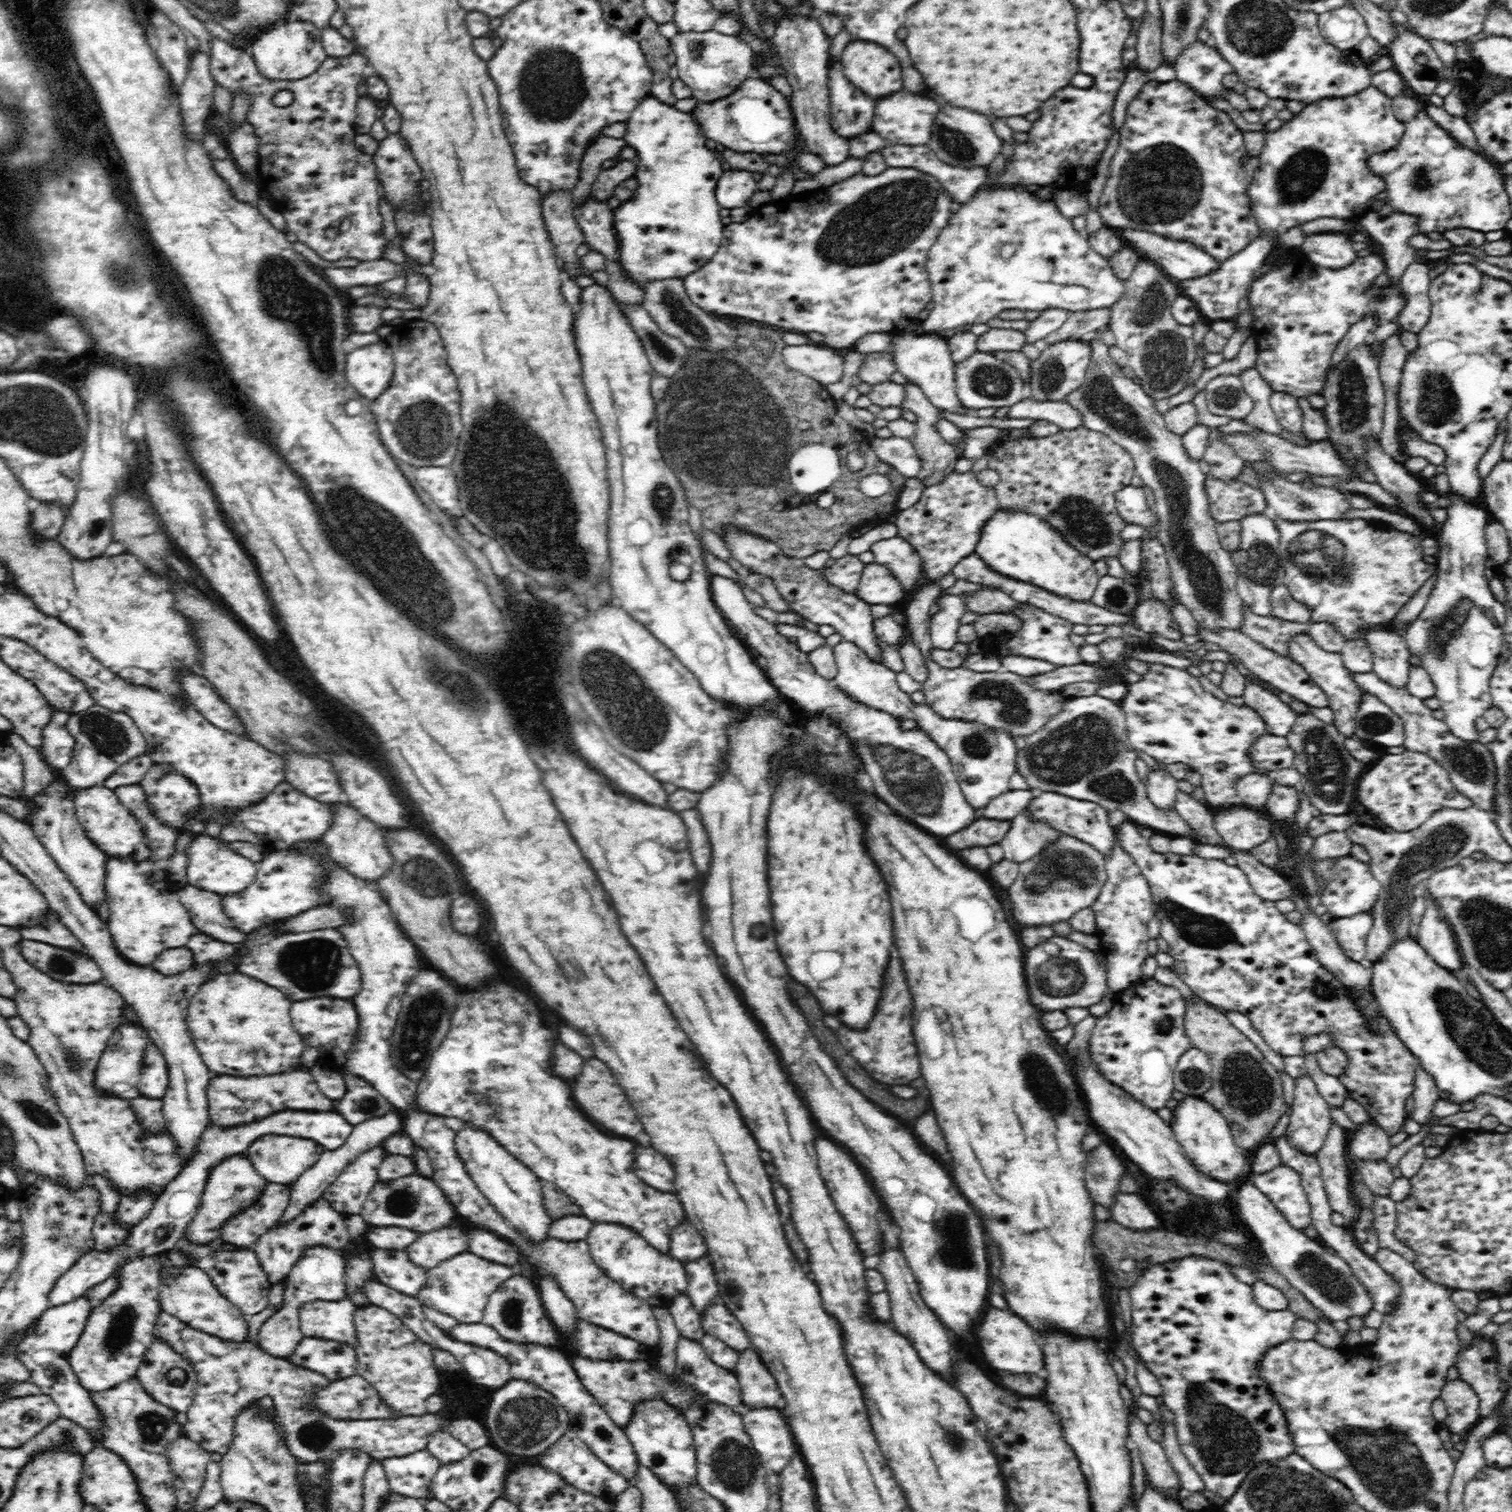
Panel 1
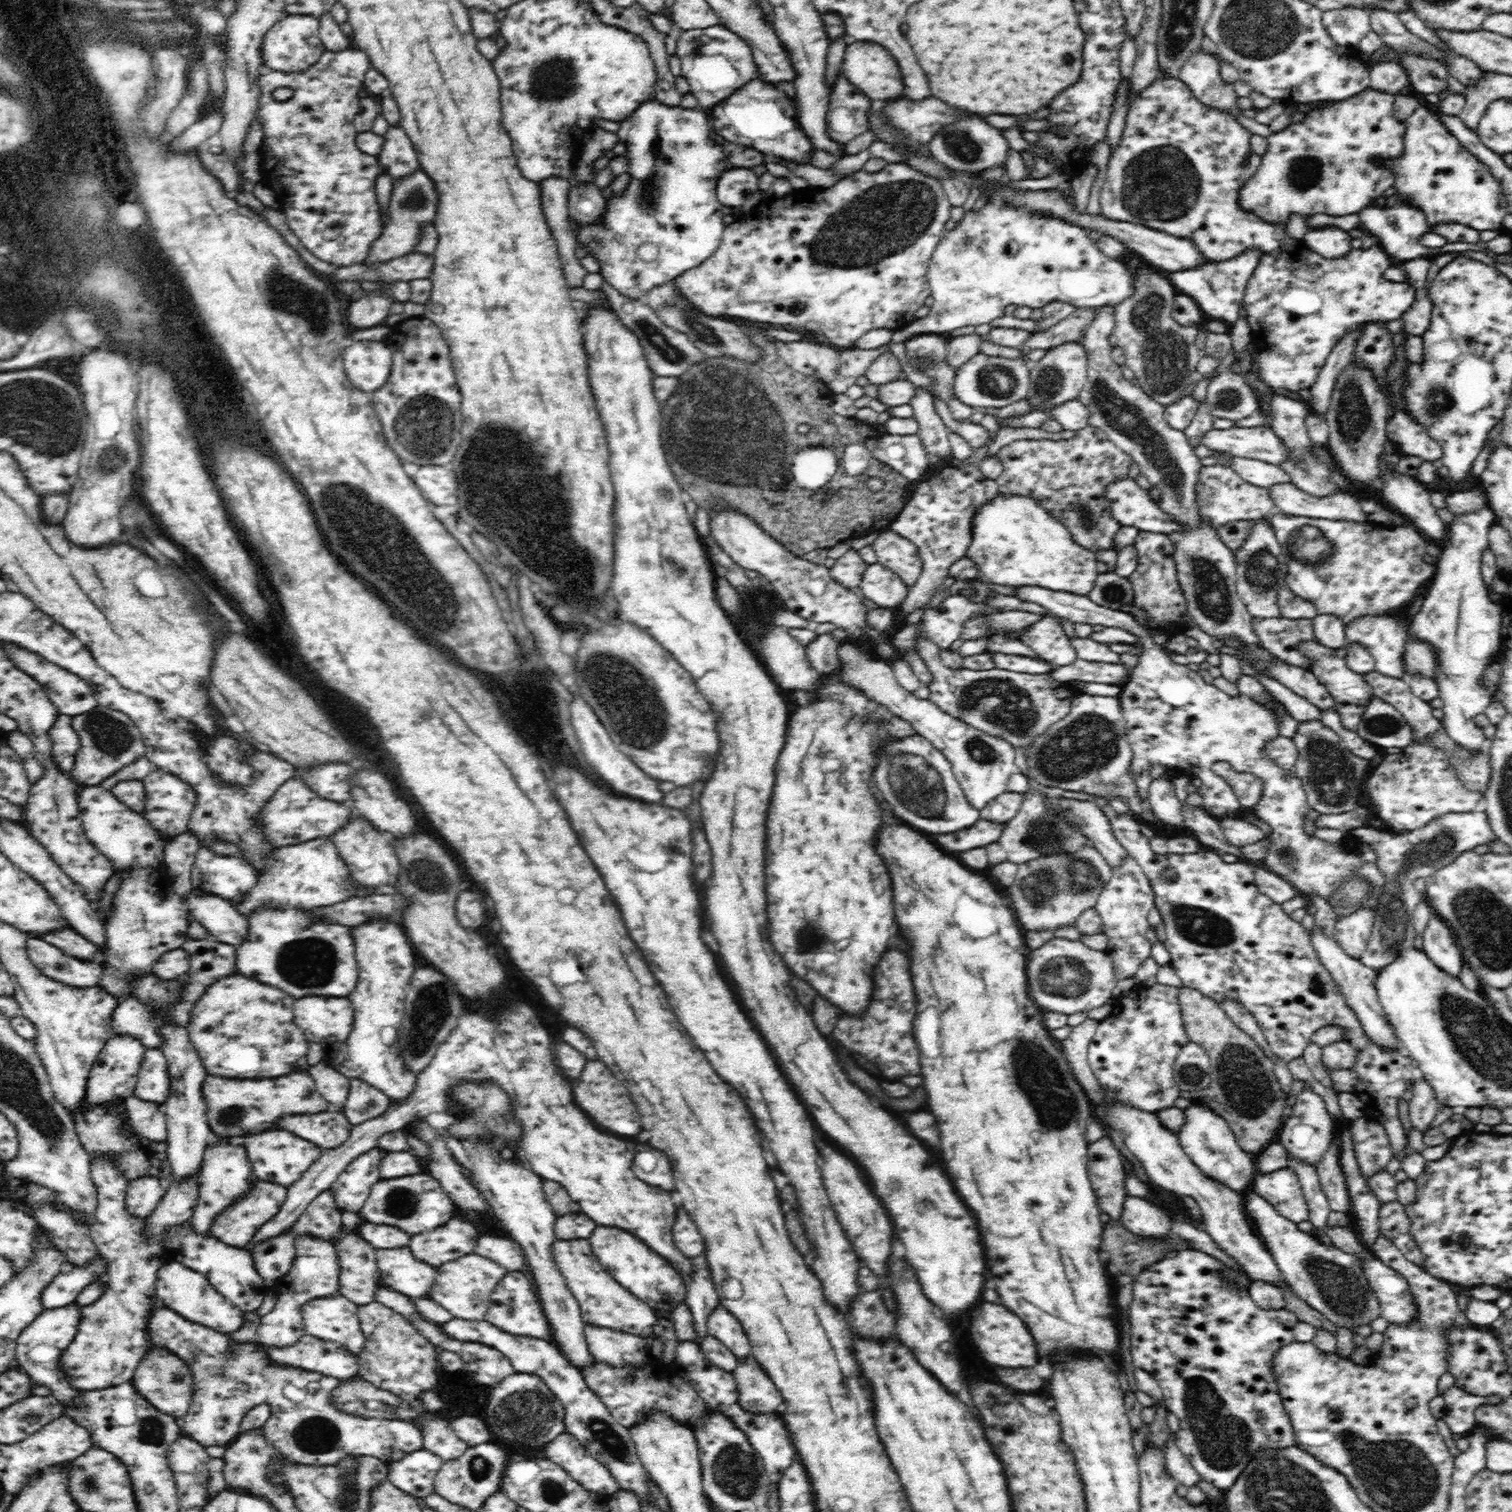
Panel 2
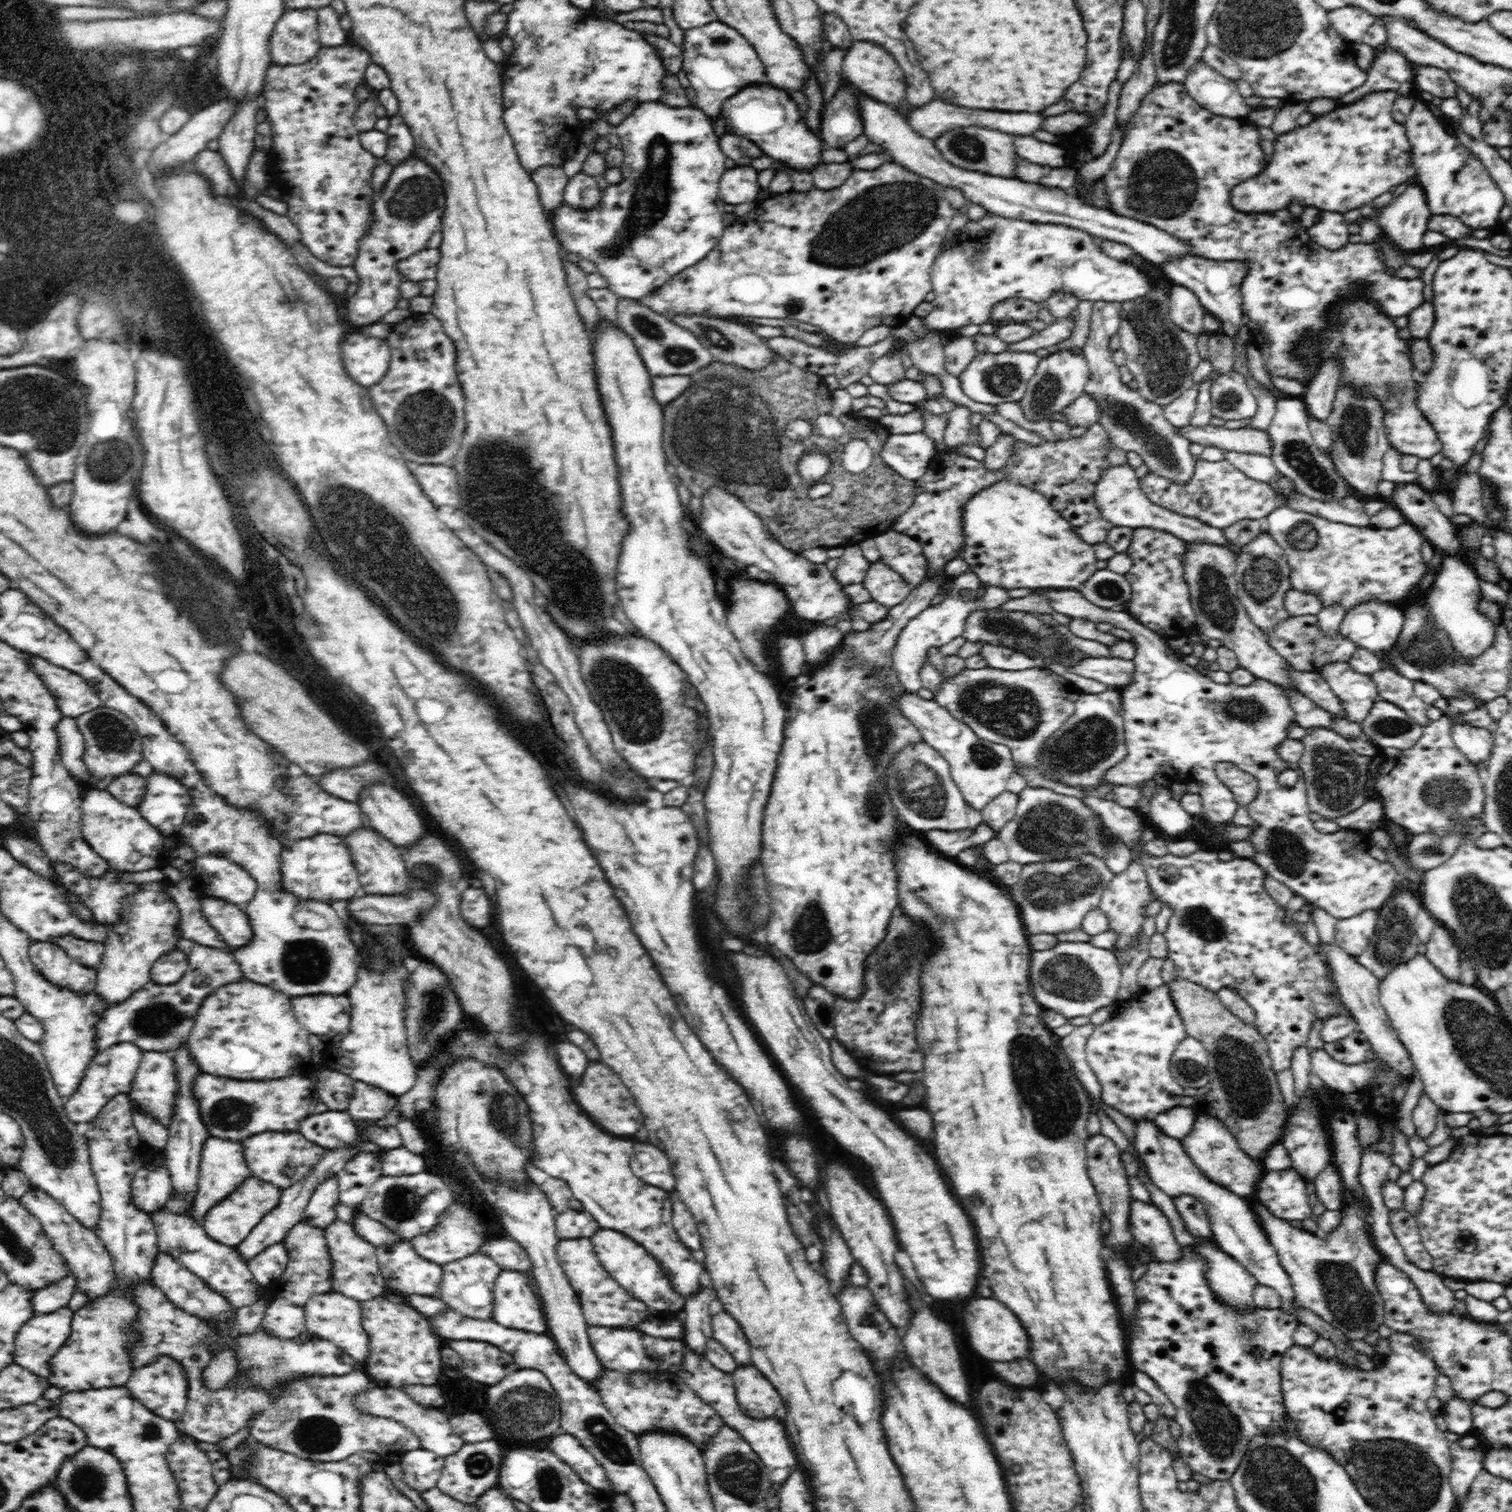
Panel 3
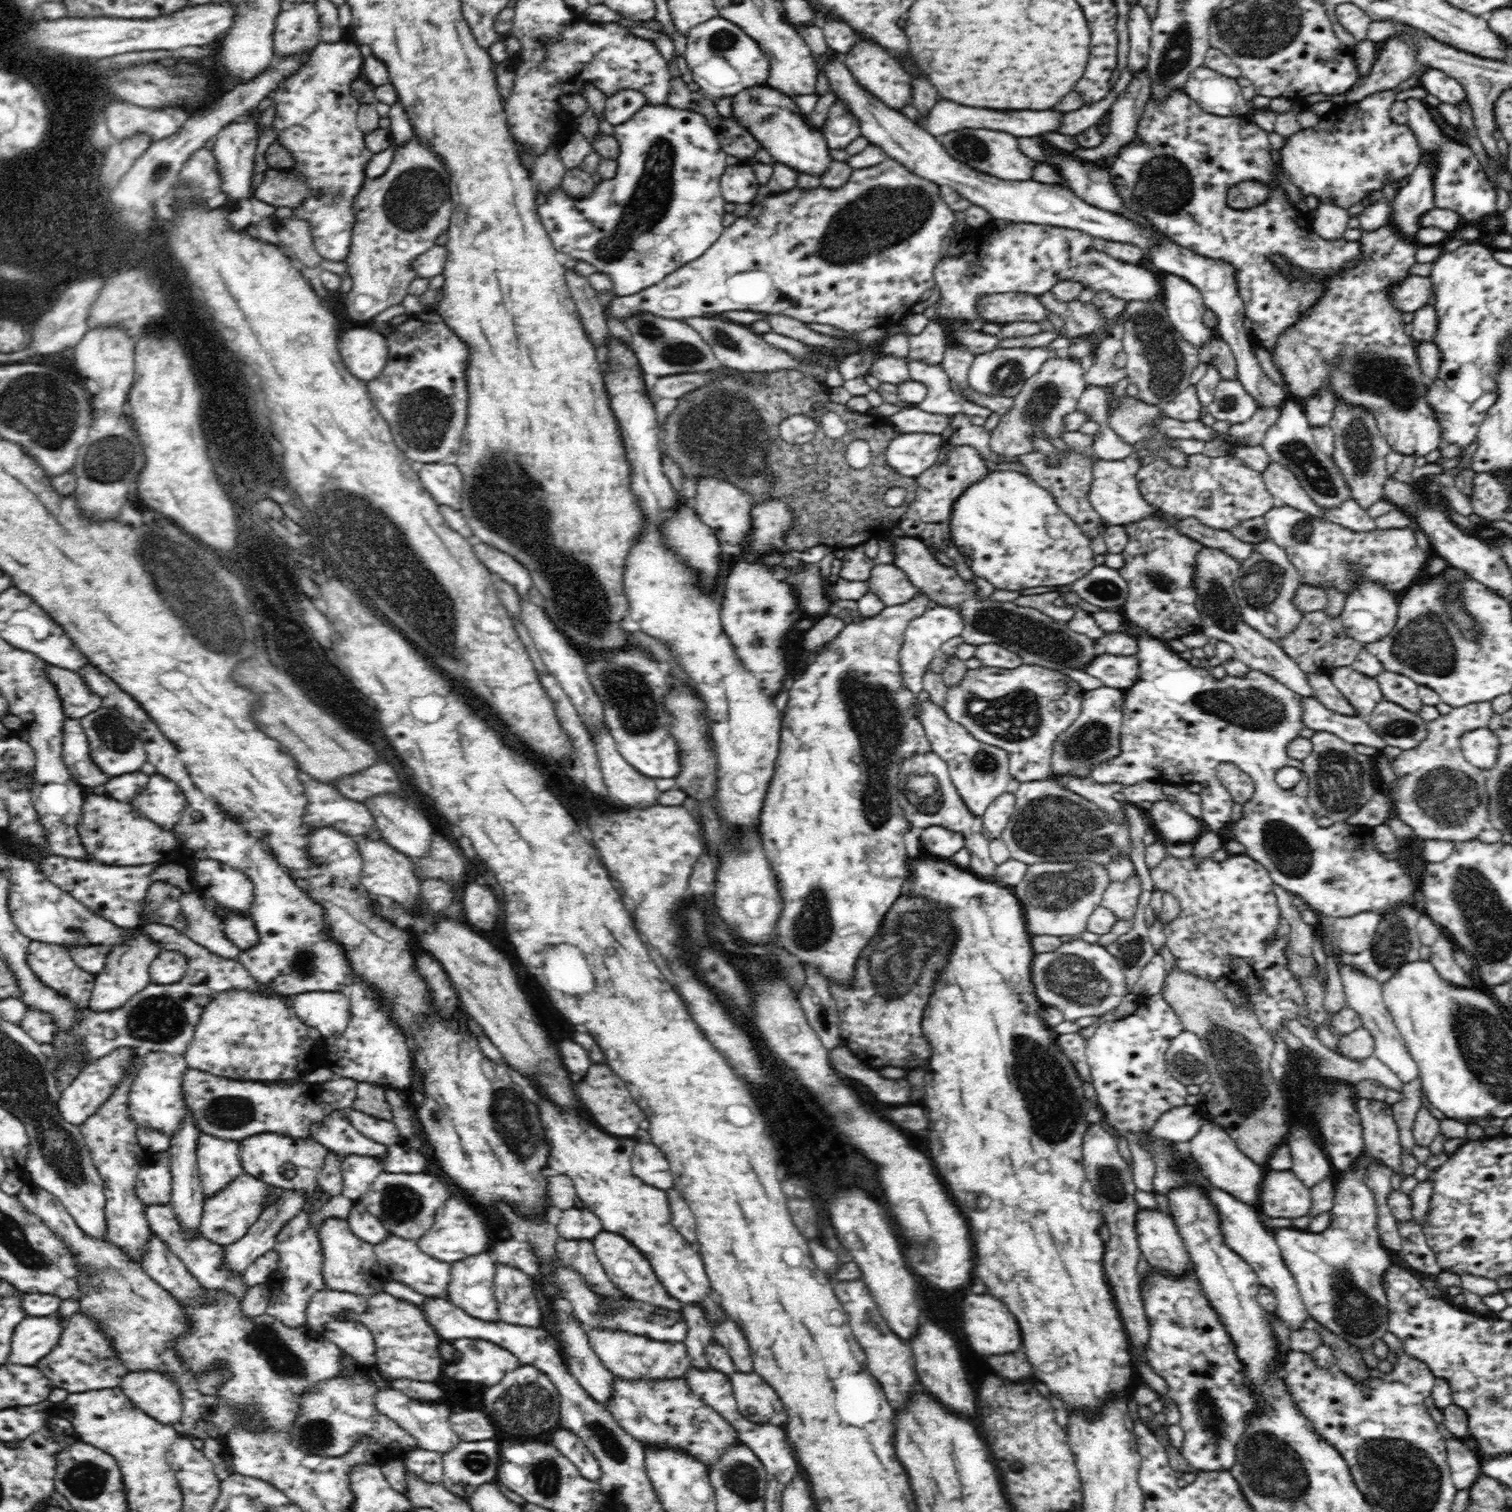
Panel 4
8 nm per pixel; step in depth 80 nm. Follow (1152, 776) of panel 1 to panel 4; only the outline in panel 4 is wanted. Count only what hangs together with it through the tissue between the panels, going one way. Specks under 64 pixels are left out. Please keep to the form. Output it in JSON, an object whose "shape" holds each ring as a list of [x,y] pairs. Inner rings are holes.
{"shape":[[[1159,800],[1148,811],[1152,826],[1170,844],[1192,843],[1202,830],[1202,822],[1188,814],[1178,802]]]}

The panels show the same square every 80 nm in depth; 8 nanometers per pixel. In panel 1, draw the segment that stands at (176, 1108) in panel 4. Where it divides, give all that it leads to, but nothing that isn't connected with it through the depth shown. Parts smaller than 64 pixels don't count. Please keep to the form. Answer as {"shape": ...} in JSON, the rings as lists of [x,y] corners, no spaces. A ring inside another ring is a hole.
{"shape":[[[152,1042],[146,1047],[138,1092],[146,1098],[162,1099],[169,1085],[169,1071],[162,1051]]]}

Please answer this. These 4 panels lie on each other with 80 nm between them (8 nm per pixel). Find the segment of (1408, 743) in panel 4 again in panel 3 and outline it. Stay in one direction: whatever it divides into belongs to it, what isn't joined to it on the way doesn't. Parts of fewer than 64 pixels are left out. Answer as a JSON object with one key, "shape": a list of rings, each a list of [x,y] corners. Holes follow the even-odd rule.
{"shape":[[[1378,701],[1363,718],[1362,728],[1378,749],[1409,749],[1423,734],[1423,728],[1395,704]]]}

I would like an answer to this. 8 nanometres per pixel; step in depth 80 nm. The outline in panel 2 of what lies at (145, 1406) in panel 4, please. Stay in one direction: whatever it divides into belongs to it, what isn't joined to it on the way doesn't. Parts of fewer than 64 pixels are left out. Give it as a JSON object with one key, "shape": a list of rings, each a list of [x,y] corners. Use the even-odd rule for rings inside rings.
{"shape":[[[152,1347],[145,1354],[134,1372],[131,1383],[156,1410],[174,1419],[184,1417],[191,1406],[192,1392],[194,1392],[192,1369],[184,1360],[164,1348]]]}

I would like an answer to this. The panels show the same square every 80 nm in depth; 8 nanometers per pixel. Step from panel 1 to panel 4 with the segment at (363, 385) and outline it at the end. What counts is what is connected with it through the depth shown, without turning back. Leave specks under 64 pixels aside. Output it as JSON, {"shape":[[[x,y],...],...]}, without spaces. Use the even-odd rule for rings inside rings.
{"shape":[[[366,326],[368,330],[354,328],[342,334],[338,350],[345,367],[368,383],[384,370],[389,354],[386,336]]]}

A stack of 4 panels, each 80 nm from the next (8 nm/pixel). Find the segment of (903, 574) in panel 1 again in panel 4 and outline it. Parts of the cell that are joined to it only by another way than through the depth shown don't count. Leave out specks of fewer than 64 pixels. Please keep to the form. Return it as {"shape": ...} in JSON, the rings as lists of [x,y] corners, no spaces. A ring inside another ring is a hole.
{"shape":[[[892,534],[884,537],[889,538],[893,544],[893,564],[906,573],[906,577],[920,593],[926,594],[928,599],[940,606],[960,609],[965,626],[961,632],[964,643],[977,647],[996,643],[1018,654],[1026,665],[1040,665],[1057,671],[1061,668],[1084,670],[1093,658],[1104,652],[1096,639],[1075,633],[1067,622],[1058,622],[1038,609],[1014,605],[1012,602],[996,602],[991,600],[992,596],[980,599],[980,589],[974,582],[965,582],[954,568],[940,563],[921,540]]]}

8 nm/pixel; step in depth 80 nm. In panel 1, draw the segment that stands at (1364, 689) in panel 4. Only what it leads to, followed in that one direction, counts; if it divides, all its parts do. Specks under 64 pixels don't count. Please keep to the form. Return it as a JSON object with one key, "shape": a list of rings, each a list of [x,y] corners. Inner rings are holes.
{"shape":[[[1300,633],[1288,641],[1288,654],[1296,664],[1306,670],[1311,681],[1326,693],[1328,706],[1332,709],[1334,725],[1338,733],[1348,738],[1356,736],[1359,729],[1356,716],[1364,690],[1355,683],[1353,673],[1344,666],[1341,653],[1328,652],[1320,648],[1309,633]]]}

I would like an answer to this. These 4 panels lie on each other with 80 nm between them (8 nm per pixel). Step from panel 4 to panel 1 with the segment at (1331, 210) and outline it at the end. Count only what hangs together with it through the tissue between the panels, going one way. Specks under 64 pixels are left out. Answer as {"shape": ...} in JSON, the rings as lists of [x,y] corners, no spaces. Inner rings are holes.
{"shape":[[[1325,232],[1305,235],[1300,250],[1312,264],[1322,268],[1344,268],[1357,259],[1349,233]]]}

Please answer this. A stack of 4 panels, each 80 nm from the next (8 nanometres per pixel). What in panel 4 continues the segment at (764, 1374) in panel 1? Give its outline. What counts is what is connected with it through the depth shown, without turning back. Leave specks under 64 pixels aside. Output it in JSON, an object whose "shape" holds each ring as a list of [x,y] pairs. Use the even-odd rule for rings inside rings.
{"shape":[[[754,1372],[730,1374],[732,1390],[739,1412],[755,1424],[770,1424],[770,1418],[784,1410],[774,1390]]]}

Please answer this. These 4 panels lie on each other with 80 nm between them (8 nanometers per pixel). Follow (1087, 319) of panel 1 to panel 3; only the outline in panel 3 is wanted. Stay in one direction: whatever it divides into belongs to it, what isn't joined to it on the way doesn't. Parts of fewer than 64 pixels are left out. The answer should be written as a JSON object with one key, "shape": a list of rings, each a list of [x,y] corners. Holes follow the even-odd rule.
{"shape":[[[1066,317],[1061,321],[1047,325],[1044,330],[1034,331],[1028,338],[1020,342],[1008,344],[1008,350],[1014,352],[1036,352],[1040,348],[1054,347],[1062,340],[1068,340],[1072,336],[1072,330],[1076,326],[1075,317]]]}

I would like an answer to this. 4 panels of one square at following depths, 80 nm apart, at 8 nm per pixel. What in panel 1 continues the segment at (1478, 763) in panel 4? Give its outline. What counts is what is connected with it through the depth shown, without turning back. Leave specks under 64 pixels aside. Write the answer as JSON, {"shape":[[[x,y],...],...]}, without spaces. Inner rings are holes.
{"shape":[[[1449,493],[1448,498],[1451,500],[1450,506],[1445,508],[1448,518],[1436,535],[1439,544],[1439,553],[1436,555],[1436,585],[1424,610],[1407,628],[1404,638],[1410,654],[1421,658],[1421,667],[1431,676],[1435,686],[1434,697],[1440,701],[1444,711],[1443,722],[1454,736],[1472,742],[1478,741],[1480,733],[1476,729],[1477,718],[1482,717],[1484,712],[1492,707],[1489,680],[1503,652],[1502,625],[1506,622],[1506,607],[1494,598],[1484,573],[1487,559],[1485,532],[1493,516],[1485,506],[1473,507],[1471,504],[1465,504],[1458,495]]]}

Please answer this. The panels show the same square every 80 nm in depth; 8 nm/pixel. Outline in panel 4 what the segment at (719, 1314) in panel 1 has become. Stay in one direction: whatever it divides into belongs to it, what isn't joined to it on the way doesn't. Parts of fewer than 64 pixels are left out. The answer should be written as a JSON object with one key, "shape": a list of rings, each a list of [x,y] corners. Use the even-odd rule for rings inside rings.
{"shape":[[[724,1319],[717,1322],[713,1327],[713,1338],[716,1339],[732,1357],[734,1366],[738,1372],[750,1372],[752,1370],[752,1358],[750,1358],[750,1348],[740,1332],[738,1324],[732,1319]]]}

